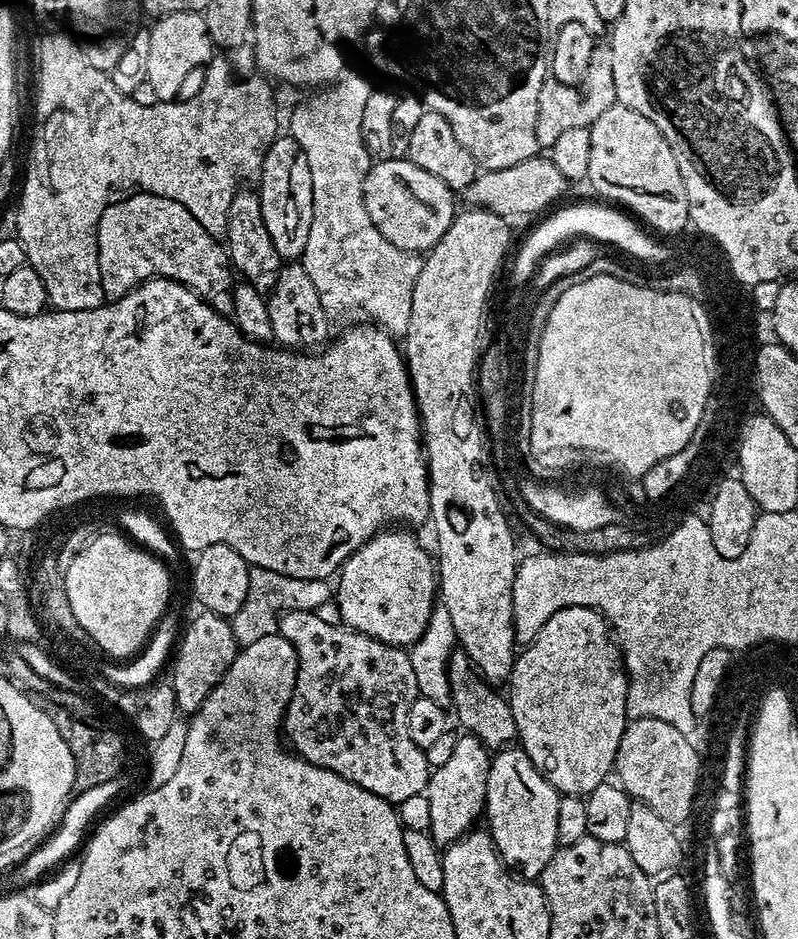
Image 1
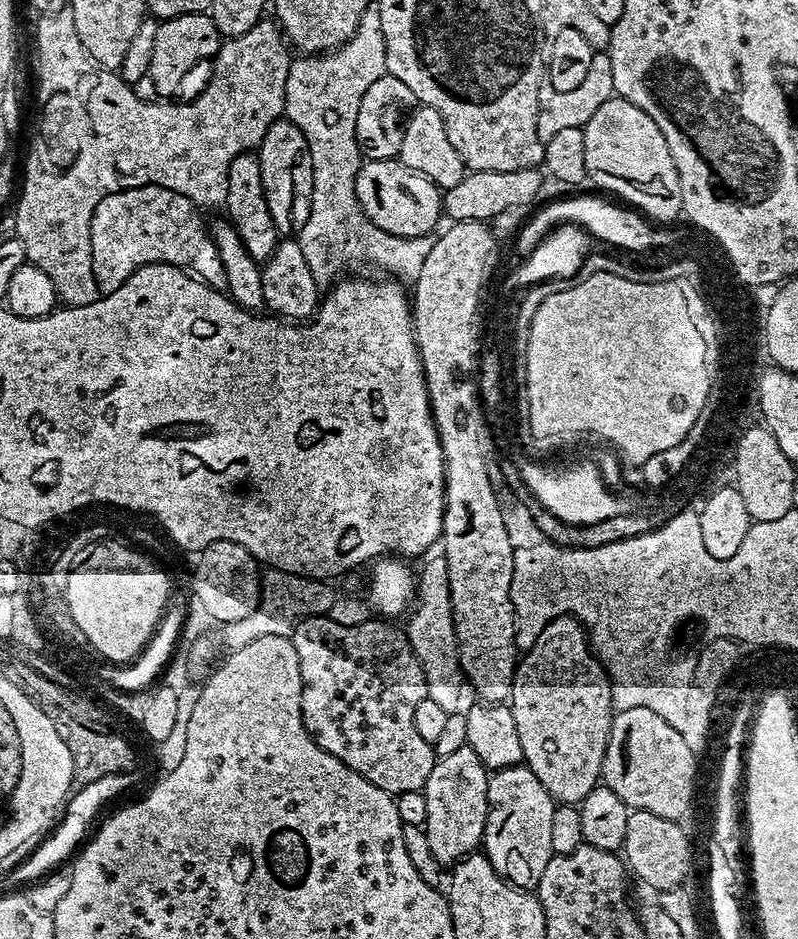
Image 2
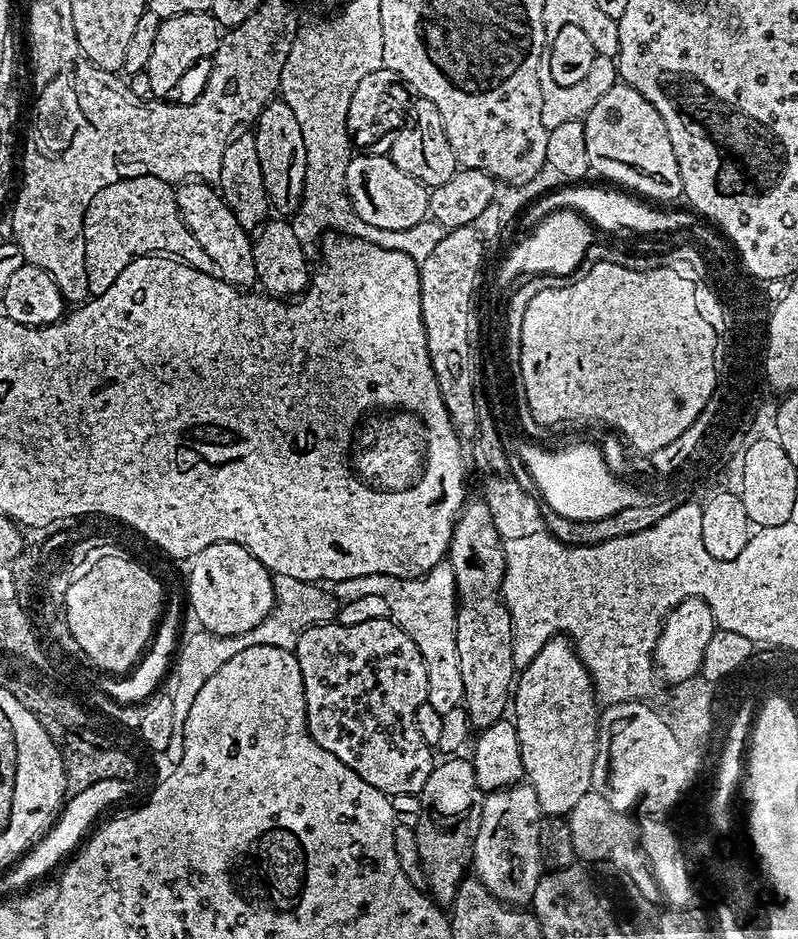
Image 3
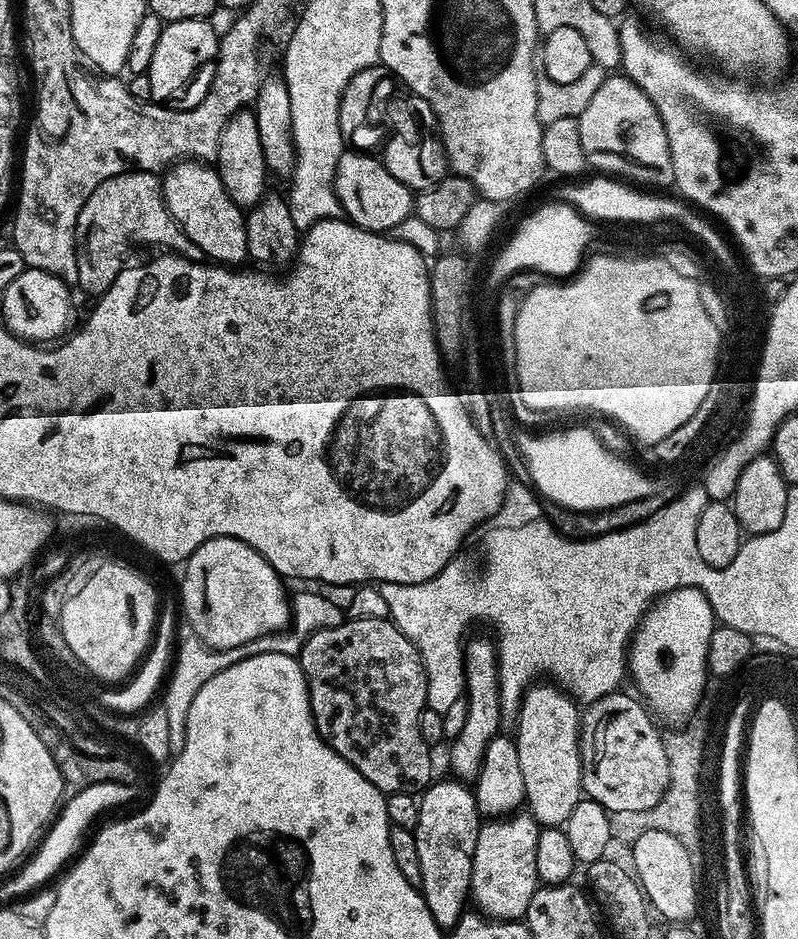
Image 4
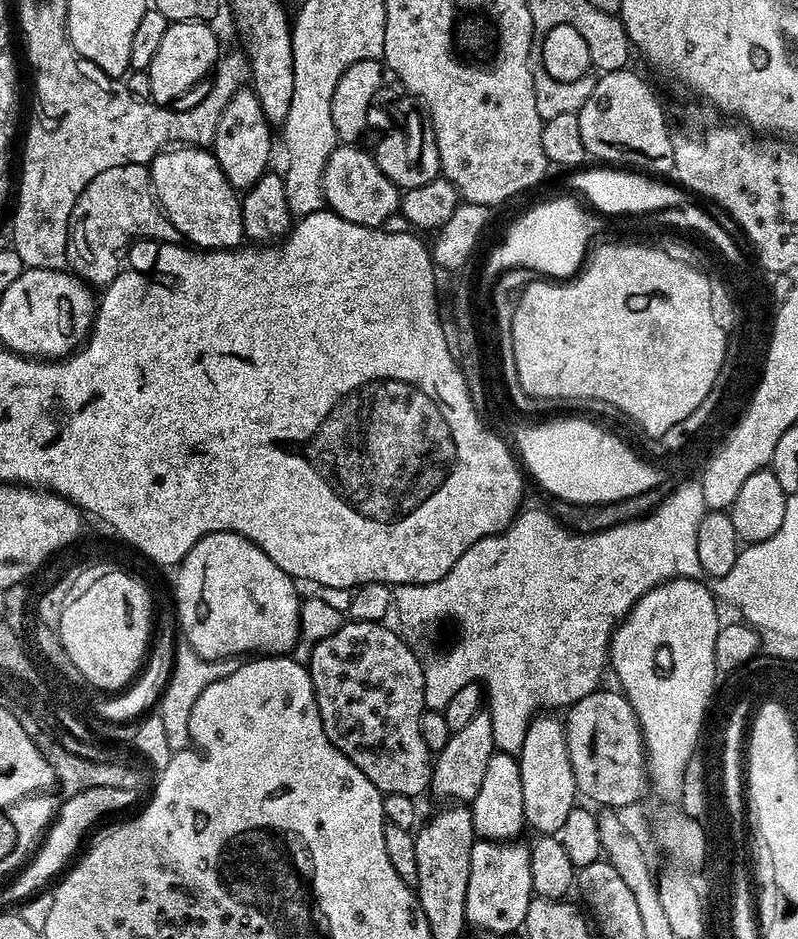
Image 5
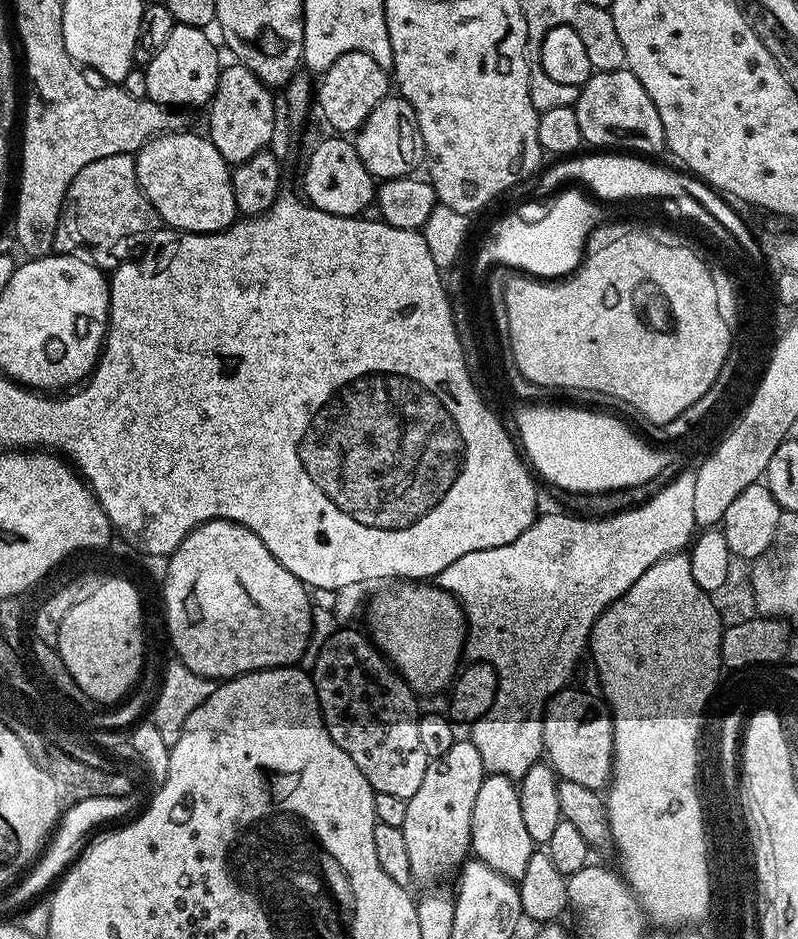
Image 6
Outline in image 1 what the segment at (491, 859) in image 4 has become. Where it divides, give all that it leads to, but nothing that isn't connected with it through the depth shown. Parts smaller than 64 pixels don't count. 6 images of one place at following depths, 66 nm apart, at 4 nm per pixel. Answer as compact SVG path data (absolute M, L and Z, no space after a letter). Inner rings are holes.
M509 746L499 749L492 756L490 774L486 778L486 824L487 831L492 834L492 841L496 847L496 853L509 872L517 875L522 880L539 881L542 870L546 870L546 862L554 858L558 847L558 802L561 793L557 792L550 782L530 762L523 748Z

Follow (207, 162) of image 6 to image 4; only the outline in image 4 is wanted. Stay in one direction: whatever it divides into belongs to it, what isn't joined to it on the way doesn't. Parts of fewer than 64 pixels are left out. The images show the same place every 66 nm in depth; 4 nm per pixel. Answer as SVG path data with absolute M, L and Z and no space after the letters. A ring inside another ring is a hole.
M179 161L165 173L162 183L164 202L171 216L190 240L203 250L205 257L224 266L240 266L247 261L246 216L226 194L217 169L199 161Z

